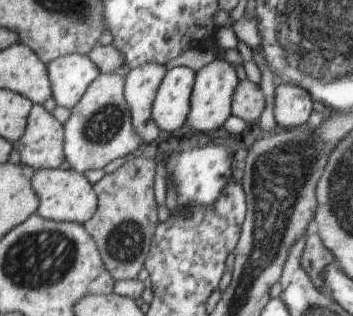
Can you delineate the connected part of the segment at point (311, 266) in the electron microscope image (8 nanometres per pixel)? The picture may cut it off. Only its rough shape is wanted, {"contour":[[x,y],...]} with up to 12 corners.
{"contour":[[316,234],[305,238],[300,264],[317,288],[325,291],[319,273],[337,263]]}

